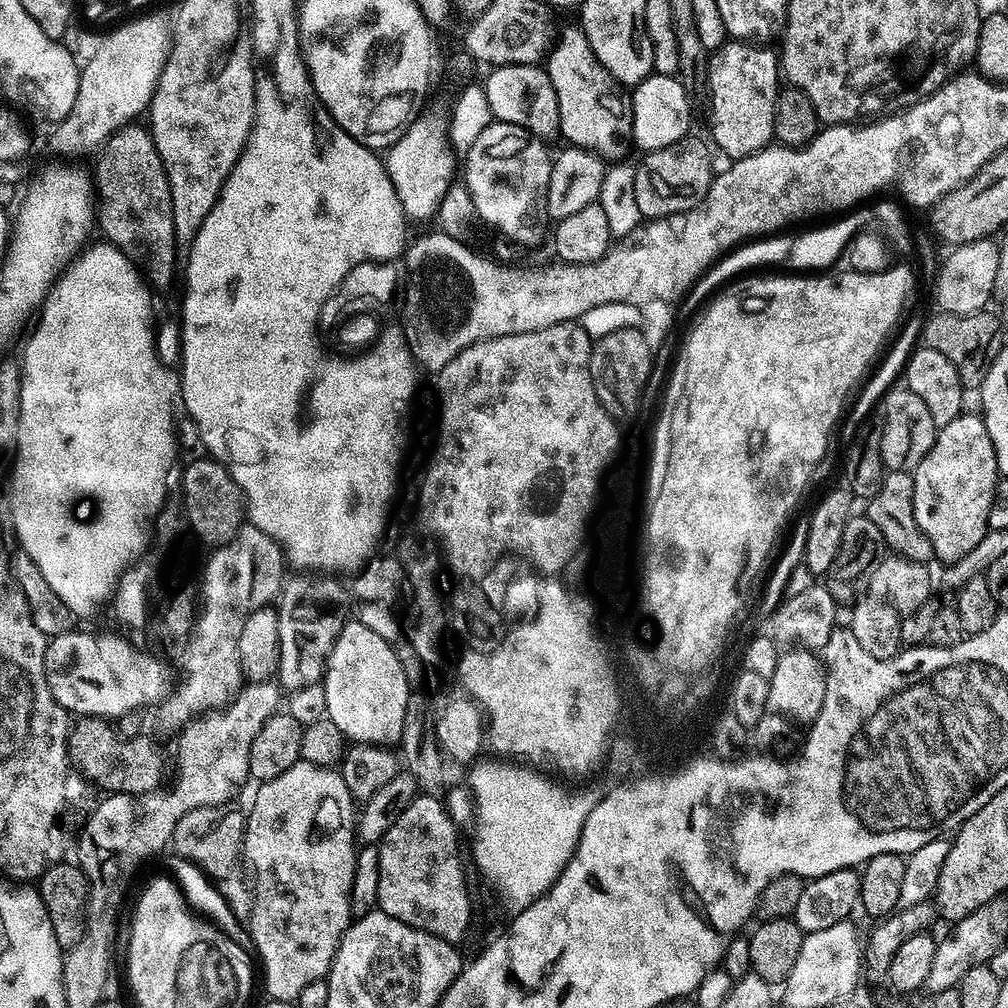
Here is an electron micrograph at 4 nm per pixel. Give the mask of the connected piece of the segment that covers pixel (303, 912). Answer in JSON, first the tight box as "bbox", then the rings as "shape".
{"bbox":[243,760,358,1001],"shape":[[[300,760],[290,770],[278,774],[278,778],[270,778],[259,785],[256,797],[252,800],[252,809],[247,809],[246,819],[248,825],[244,831],[244,854],[243,863],[248,864],[252,871],[252,880],[250,879],[251,893],[251,911],[248,913],[246,929],[252,938],[254,952],[260,955],[260,960],[264,963],[264,988],[268,991],[267,995],[274,1000],[299,1001],[302,989],[309,982],[323,980],[332,969],[332,963],[336,957],[336,951],[340,945],[340,939],[344,937],[344,932],[348,925],[352,923],[354,917],[350,910],[350,886],[354,882],[354,866],[356,865],[356,854],[358,845],[356,842],[356,817],[357,813],[352,812],[354,801],[342,774],[335,767],[323,768],[314,766],[310,762]]]}

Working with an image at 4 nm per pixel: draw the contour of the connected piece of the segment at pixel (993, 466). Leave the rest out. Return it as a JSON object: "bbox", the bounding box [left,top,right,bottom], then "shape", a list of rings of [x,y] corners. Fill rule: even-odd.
{"bbox":[914,414,1000,565],"shape":[[[961,414],[954,418],[945,428],[939,429],[934,446],[918,462],[914,478],[914,518],[918,518],[918,526],[926,538],[930,538],[933,557],[941,560],[945,565],[952,564],[956,559],[969,554],[978,542],[989,531],[988,519],[990,506],[994,502],[994,490],[1000,476],[1000,467],[994,454],[994,442],[990,442],[990,434],[984,425],[983,415],[968,416]]]}

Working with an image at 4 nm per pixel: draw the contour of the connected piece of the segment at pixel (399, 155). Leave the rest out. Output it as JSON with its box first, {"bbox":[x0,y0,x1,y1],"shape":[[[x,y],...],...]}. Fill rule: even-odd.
{"bbox":[383,115,454,221],"shape":[[[427,115],[417,116],[416,121],[409,126],[402,138],[387,149],[383,157],[384,165],[394,184],[401,210],[409,221],[428,220],[437,215],[443,196],[454,181],[452,175],[452,158],[454,152],[449,145],[445,127],[436,120],[426,118]]]}

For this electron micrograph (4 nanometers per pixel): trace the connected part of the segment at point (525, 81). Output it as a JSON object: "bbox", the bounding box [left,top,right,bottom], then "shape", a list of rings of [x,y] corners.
{"bbox":[482,64,559,138],"shape":[[[501,64],[489,72],[492,73],[482,80],[482,87],[497,121],[517,124],[541,138],[555,137],[559,133],[558,98],[547,71],[540,64]]]}

